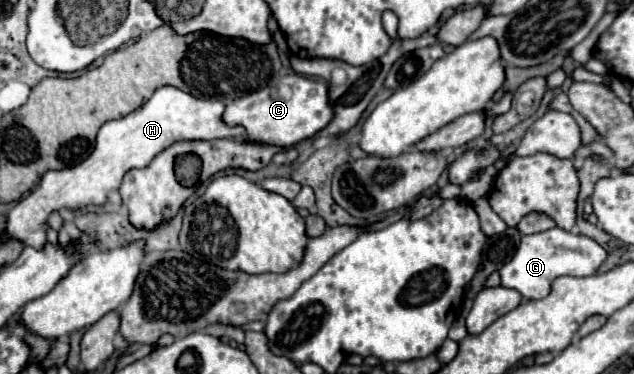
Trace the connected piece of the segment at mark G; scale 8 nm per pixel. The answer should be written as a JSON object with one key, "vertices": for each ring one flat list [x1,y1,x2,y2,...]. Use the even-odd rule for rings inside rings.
{"vertices":[[560,227,548,229,544,233,534,233,534,235,524,235,520,239,518,249,514,251,512,259,500,267,500,285,508,289,516,289,522,299,532,301,532,299,542,299,550,293,550,283,556,277,562,275,576,275,576,277,586,277,594,275,602,261,606,259,606,251,592,241,590,237,584,235,574,235,568,233]]}

